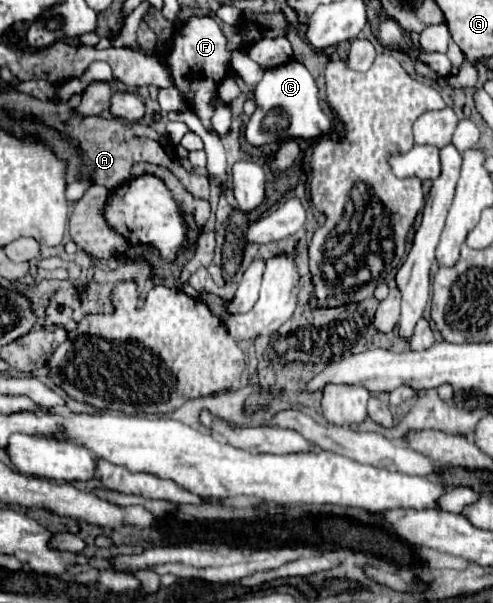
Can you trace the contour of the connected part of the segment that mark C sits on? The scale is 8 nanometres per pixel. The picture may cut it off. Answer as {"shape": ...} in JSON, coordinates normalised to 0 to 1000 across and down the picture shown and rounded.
{"shape":[[[600,100],[580,103],[576,109],[560,109],[548,113],[535,129],[527,133],[527,139],[515,146],[515,159],[519,159],[519,182],[507,192],[503,206],[499,206],[499,232],[511,242],[531,242],[548,235],[548,222],[531,216],[531,199],[544,186],[552,182],[572,182],[584,192],[584,212],[580,212],[580,226],[568,226],[564,235],[572,232],[637,232],[645,227],[667,222],[677,212],[677,199],[671,192],[657,189],[649,179],[649,163],[645,163],[645,146],[641,136],[633,129],[633,123],[625,119],[625,113]]]}

